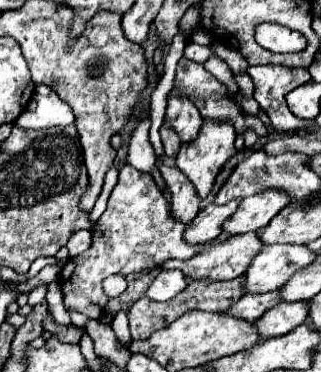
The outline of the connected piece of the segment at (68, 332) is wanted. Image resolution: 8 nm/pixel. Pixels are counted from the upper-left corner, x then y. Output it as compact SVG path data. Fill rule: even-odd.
M48 315L48 319L44 321L44 329L50 331L54 337L58 337L64 343L80 343L80 335L84 329L80 327L66 327L66 325L56 325L56 321L52 319L52 315Z

